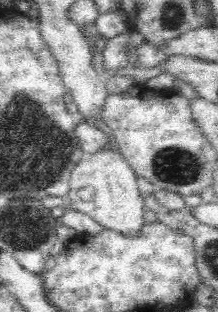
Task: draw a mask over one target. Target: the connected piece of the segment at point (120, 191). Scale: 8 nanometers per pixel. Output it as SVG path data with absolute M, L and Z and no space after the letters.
M112 140L98 153L84 154L70 174L67 209L88 215L103 229L135 237L145 225L144 201L137 187L137 175L128 162L118 153Z

